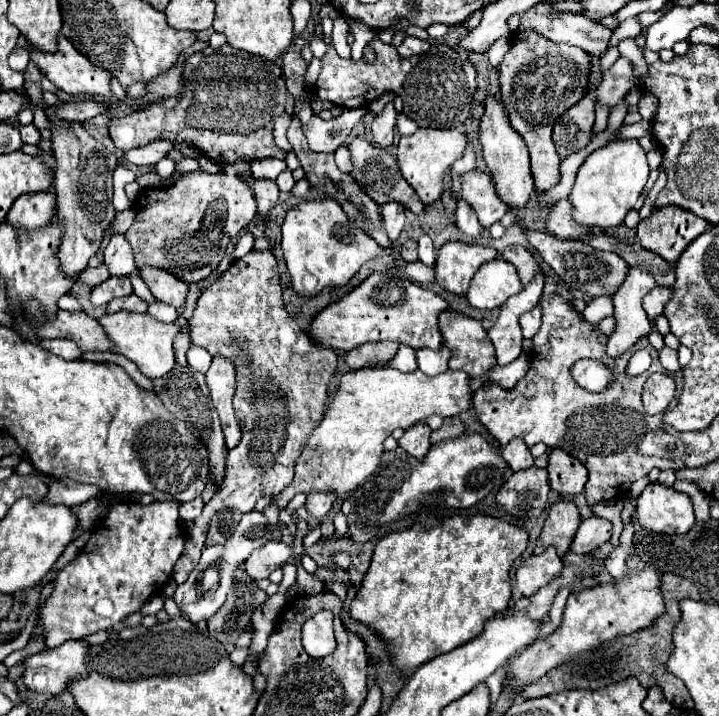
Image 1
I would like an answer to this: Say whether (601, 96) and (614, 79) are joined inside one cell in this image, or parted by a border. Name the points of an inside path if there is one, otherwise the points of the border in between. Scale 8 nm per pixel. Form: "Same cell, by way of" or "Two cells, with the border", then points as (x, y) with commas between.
Same cell, by way of (606, 87)

